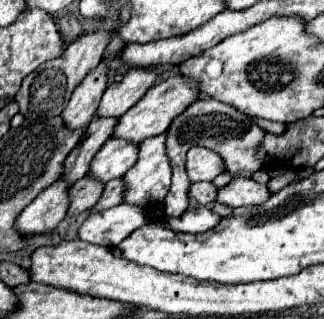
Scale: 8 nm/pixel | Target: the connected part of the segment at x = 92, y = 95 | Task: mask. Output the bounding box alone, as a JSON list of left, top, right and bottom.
[61,63,107,129]

